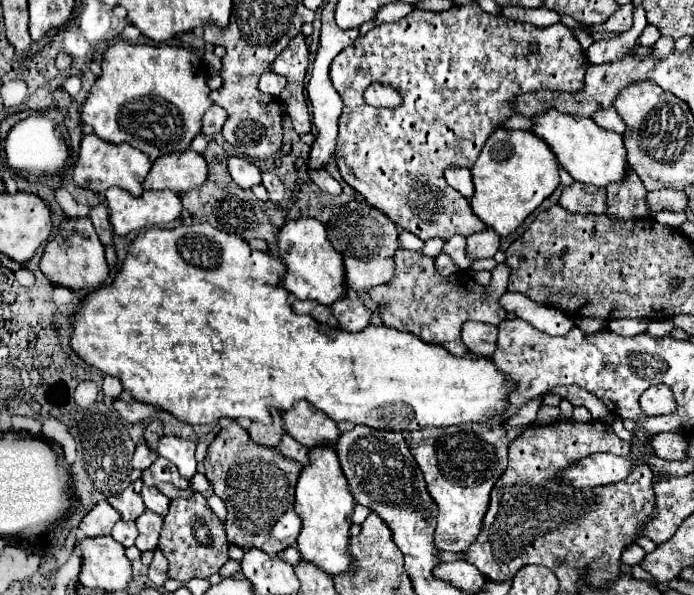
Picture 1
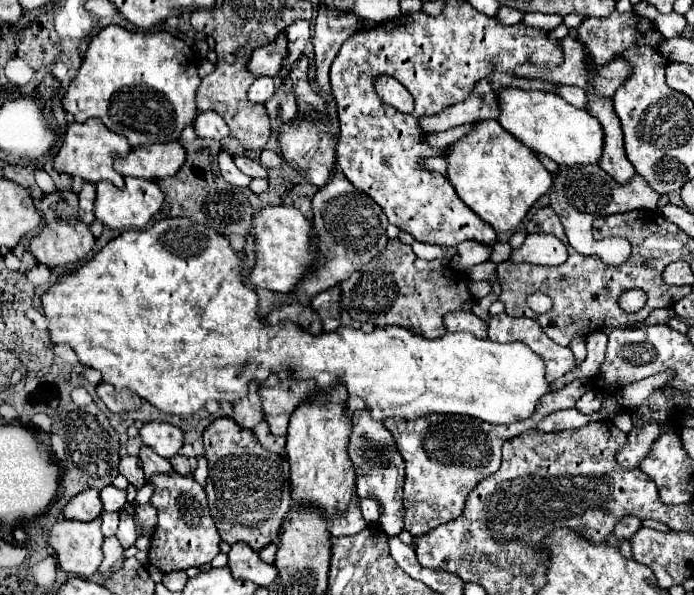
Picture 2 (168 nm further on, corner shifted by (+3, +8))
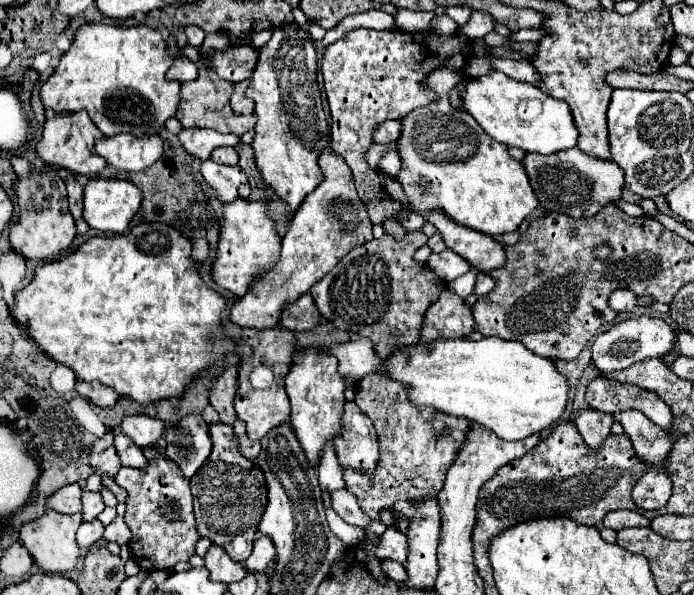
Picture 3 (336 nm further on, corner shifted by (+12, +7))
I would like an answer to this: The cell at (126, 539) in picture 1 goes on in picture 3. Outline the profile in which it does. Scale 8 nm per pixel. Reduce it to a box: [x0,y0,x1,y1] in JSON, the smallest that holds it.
[76,520,104,554]

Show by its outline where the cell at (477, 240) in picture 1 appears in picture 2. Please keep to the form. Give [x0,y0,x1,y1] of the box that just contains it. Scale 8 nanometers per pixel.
[451,241,491,271]

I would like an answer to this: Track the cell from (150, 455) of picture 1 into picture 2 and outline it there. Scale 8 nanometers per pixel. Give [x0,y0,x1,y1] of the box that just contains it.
[119,457,147,491]

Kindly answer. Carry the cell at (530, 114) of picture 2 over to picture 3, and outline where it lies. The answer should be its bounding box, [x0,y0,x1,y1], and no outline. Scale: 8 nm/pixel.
[464,72,578,154]

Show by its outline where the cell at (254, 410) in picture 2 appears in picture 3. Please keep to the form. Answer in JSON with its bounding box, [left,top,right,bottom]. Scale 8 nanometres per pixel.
[210,366,238,426]

